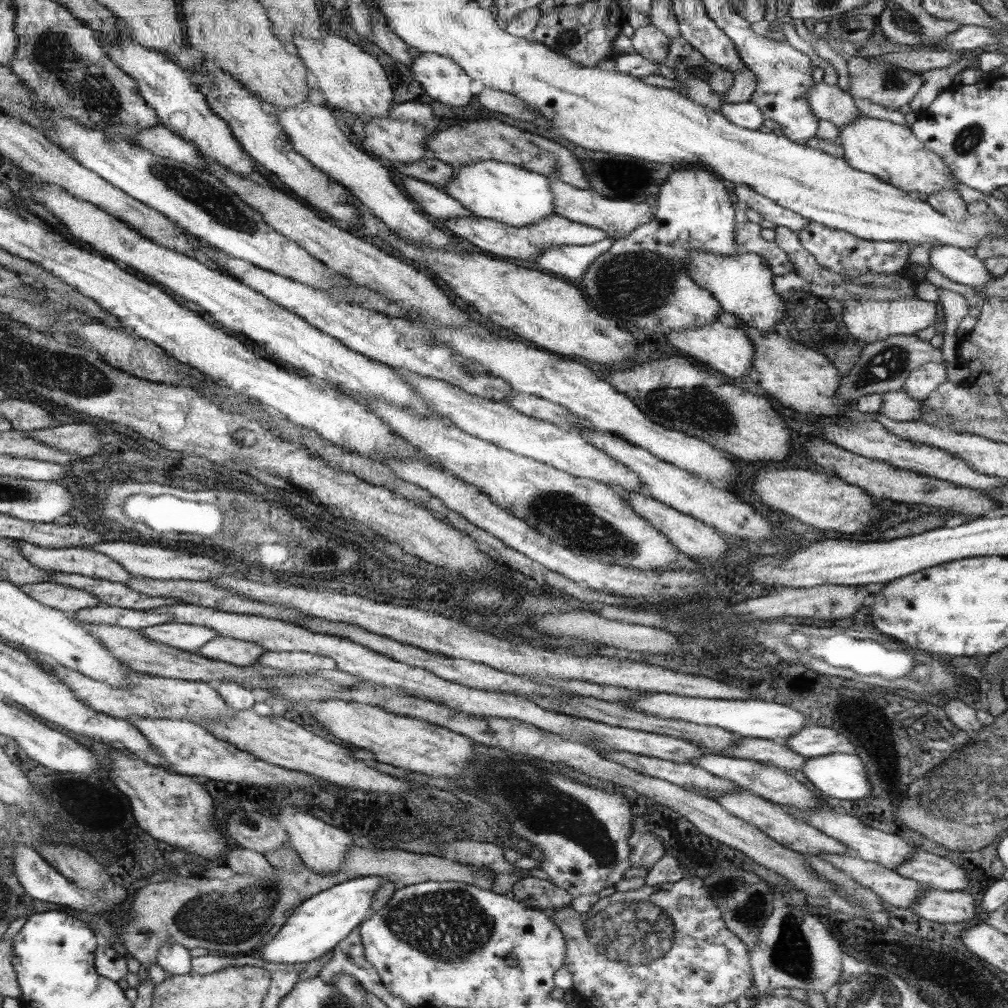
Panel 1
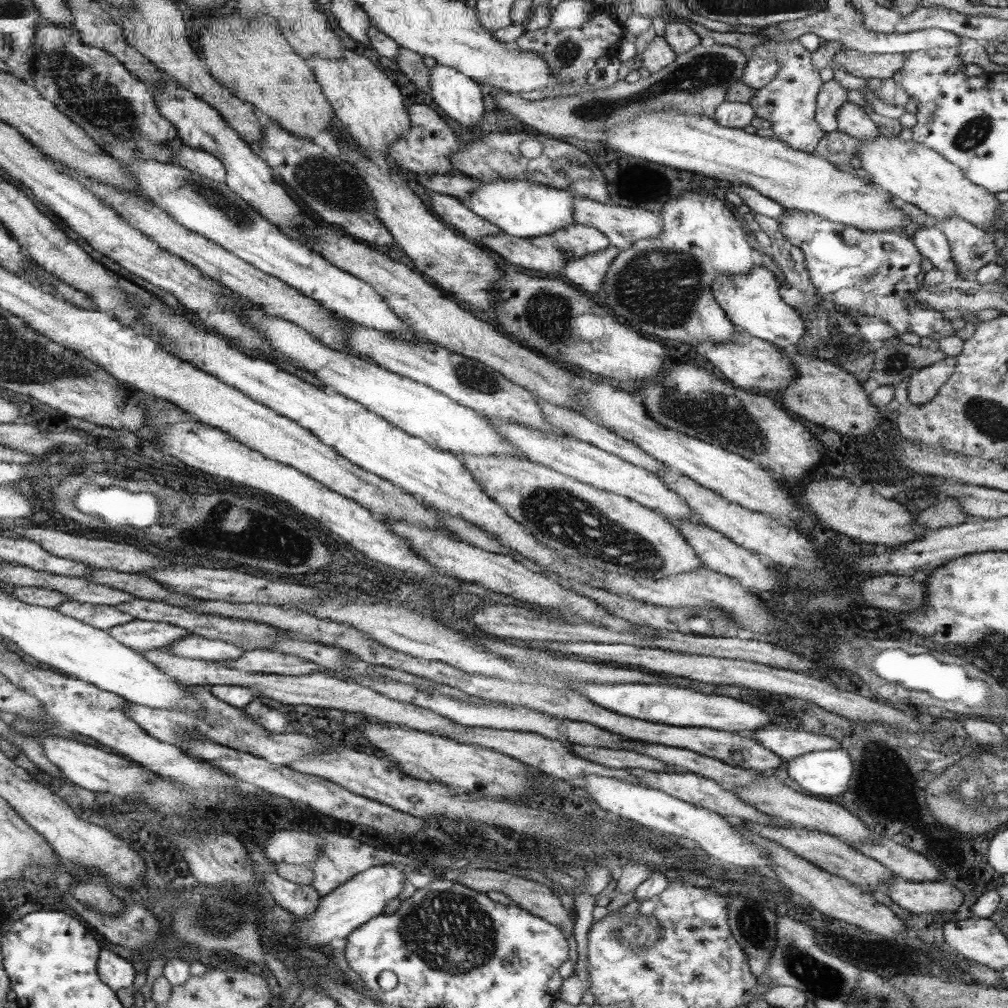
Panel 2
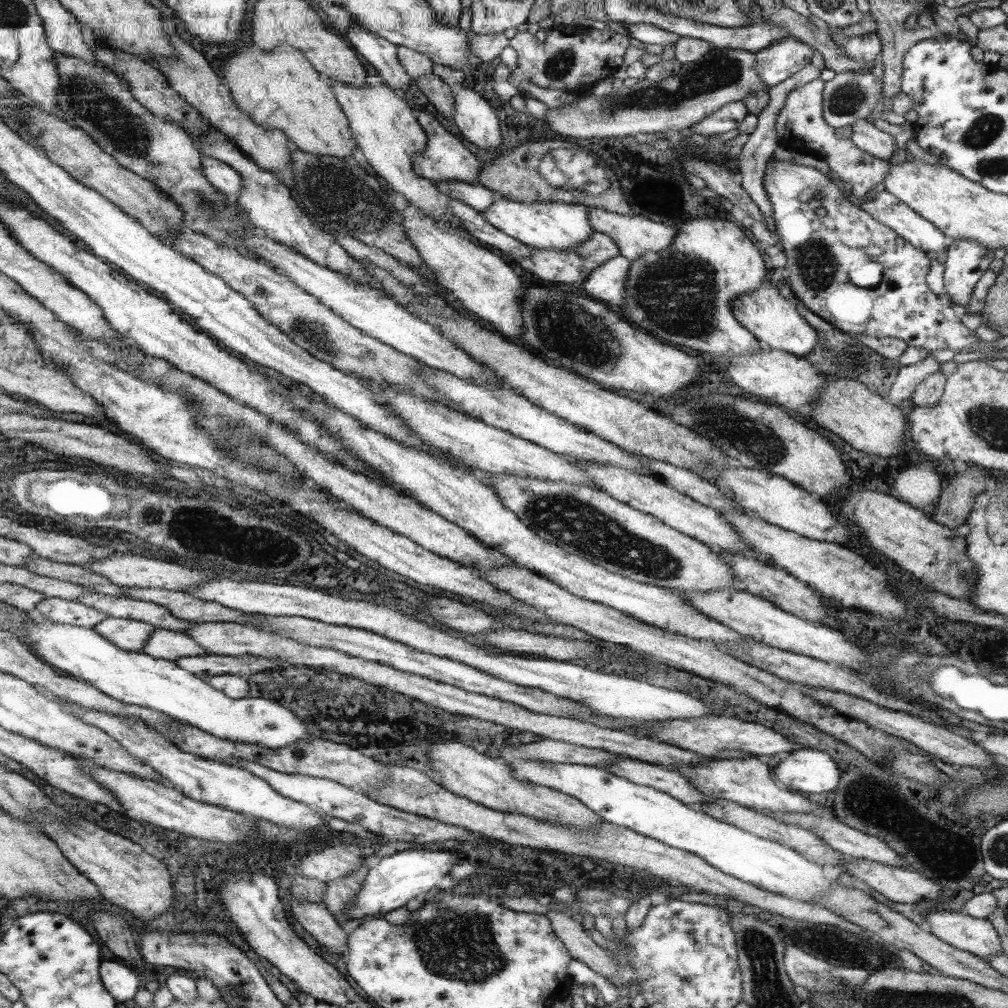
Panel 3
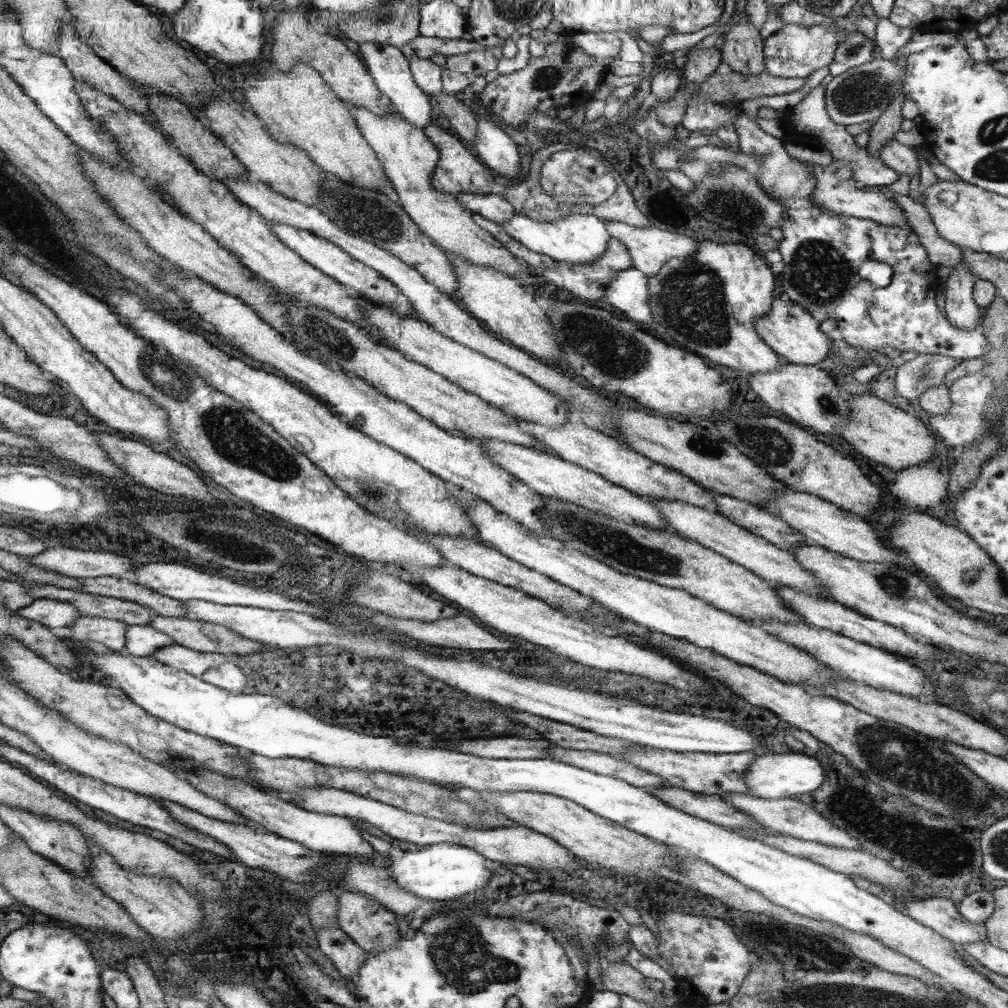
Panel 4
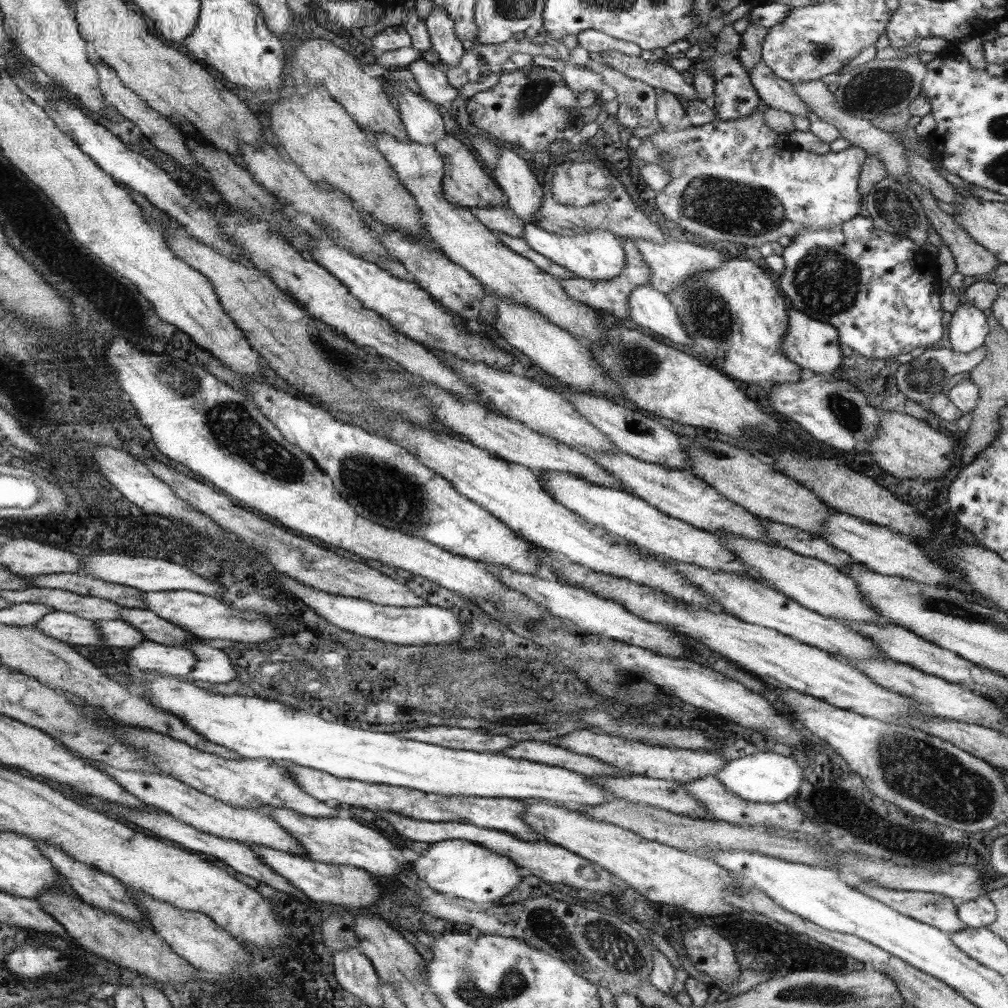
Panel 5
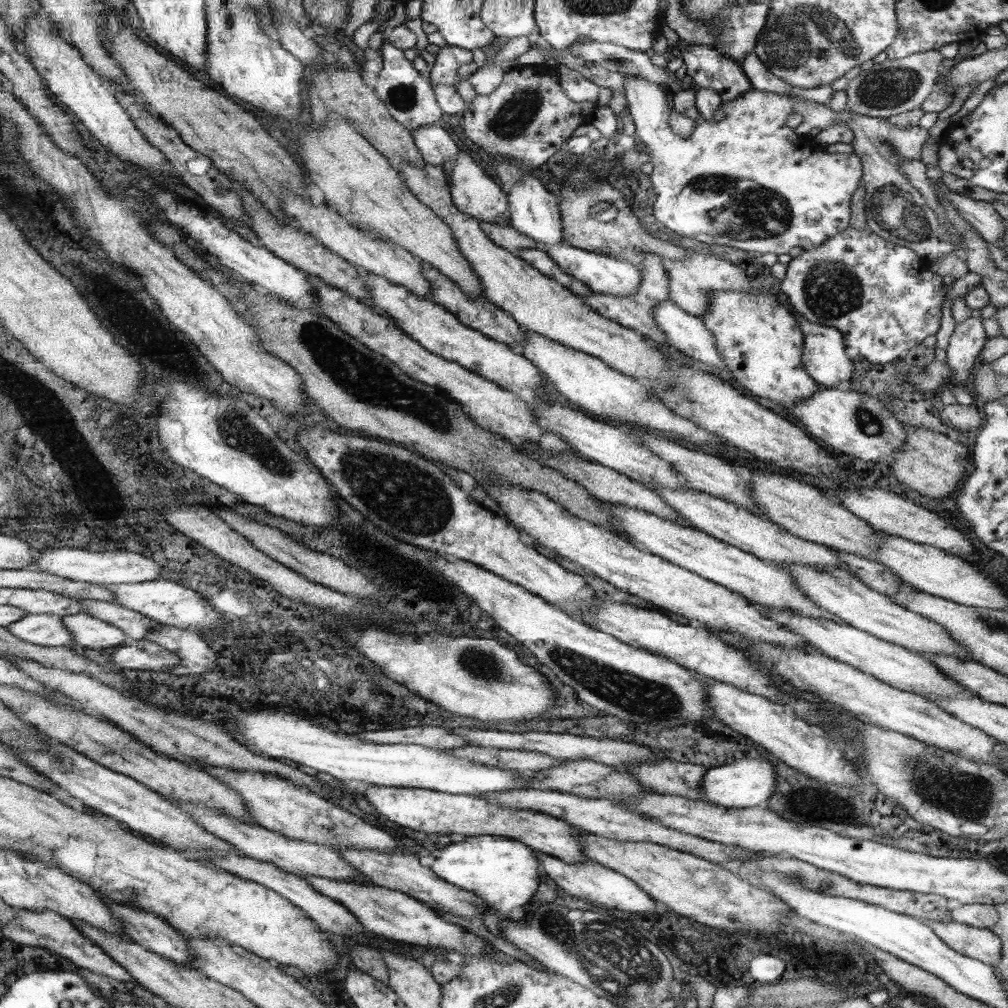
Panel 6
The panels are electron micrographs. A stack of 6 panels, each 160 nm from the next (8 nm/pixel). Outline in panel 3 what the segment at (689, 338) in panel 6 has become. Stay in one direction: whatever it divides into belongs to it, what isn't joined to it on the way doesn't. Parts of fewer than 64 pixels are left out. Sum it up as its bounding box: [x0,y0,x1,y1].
[583,254,631,306]

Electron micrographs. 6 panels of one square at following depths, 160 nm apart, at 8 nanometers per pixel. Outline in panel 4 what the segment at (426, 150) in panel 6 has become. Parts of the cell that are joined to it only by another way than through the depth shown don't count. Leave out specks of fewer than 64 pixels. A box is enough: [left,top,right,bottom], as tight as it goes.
[359,42,433,130]

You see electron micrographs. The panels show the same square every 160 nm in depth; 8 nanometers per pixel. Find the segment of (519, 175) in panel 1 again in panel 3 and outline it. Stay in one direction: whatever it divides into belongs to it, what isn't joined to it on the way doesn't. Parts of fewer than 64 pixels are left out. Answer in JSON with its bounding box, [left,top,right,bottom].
[481,196,595,252]

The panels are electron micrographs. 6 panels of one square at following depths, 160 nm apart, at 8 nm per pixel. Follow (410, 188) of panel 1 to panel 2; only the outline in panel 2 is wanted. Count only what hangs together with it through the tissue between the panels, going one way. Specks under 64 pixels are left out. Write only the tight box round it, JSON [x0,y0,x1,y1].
[430,191,503,243]

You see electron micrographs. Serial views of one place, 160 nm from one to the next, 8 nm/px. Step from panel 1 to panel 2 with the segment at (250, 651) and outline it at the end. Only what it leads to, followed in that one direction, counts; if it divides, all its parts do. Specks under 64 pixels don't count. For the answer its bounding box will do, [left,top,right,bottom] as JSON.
[165,633,244,661]

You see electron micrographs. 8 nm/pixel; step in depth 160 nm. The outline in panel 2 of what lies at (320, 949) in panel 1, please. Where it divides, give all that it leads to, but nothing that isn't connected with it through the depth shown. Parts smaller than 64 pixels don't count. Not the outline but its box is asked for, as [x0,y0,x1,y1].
[296,864,404,946]

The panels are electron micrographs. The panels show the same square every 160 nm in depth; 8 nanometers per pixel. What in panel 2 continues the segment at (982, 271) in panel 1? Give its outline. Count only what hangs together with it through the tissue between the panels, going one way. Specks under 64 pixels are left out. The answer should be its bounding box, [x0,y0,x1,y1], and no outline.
[911,223,957,274]

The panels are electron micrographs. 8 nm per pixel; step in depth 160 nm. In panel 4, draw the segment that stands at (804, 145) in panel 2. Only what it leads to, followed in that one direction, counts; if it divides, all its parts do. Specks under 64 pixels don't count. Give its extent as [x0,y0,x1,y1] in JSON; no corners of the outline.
[782,86,899,187]

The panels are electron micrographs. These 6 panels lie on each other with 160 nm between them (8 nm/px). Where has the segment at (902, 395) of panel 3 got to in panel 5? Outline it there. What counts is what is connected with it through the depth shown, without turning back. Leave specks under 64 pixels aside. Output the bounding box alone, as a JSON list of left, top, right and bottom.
[896,345,986,407]

